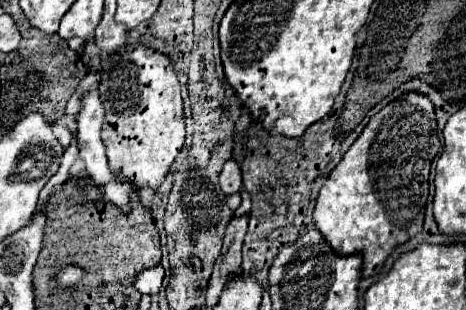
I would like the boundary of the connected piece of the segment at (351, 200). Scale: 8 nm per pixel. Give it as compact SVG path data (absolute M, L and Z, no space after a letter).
M409 91L399 99L387 103L379 113L371 117L363 133L347 149L347 153L337 163L337 167L325 179L313 211L315 227L323 233L323 237L329 241L329 245L335 249L337 255L361 253L365 277L379 273L391 249L423 229L425 203L429 195L429 183L427 183L429 167L435 155L439 153L439 147L441 141L437 135L435 107L429 95L419 91Z

